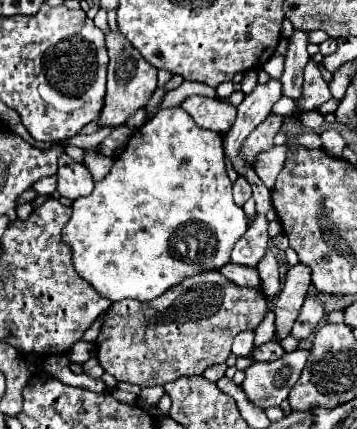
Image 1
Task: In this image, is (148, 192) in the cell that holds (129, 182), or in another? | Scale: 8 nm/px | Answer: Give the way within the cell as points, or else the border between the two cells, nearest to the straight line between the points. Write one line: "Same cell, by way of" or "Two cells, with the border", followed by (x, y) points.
Same cell, by way of (143, 183)

